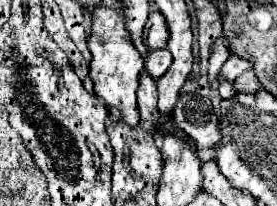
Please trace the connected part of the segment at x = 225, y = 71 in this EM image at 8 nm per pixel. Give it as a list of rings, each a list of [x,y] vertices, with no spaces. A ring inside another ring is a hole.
[[[230,55],[230,59],[222,65],[220,75],[228,81],[234,81],[238,75],[242,75],[246,69],[250,69],[250,63],[246,63],[246,59],[240,59],[238,55]]]

